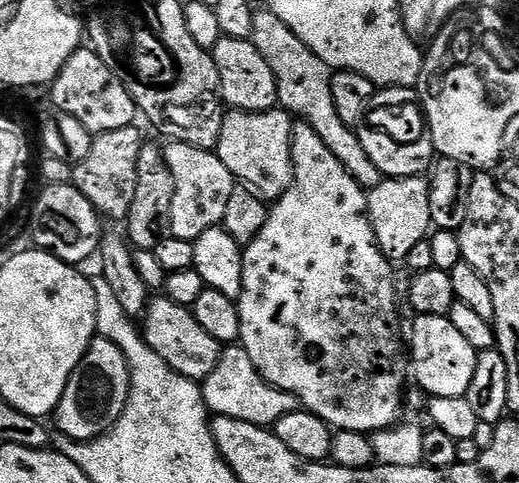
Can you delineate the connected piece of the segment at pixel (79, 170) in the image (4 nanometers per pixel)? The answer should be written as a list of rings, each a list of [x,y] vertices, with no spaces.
[[[138,127],[122,128],[100,132],[92,139],[89,154],[80,164],[74,165],[73,183],[75,189],[95,207],[100,217],[126,221],[129,206],[133,206],[133,194],[137,190],[137,158],[141,158],[141,146],[145,136],[138,132]]]

